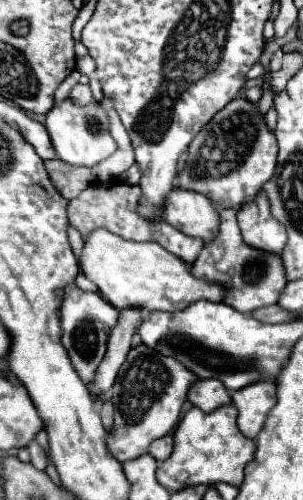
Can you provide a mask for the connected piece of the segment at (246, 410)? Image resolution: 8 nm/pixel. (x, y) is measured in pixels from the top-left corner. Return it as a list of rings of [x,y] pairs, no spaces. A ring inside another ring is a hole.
[[[261,382],[261,386],[249,386],[249,390],[237,390],[237,394],[229,394],[231,404],[239,410],[237,426],[239,430],[255,440],[261,432],[271,408],[277,404],[277,386],[269,386],[269,382]]]

